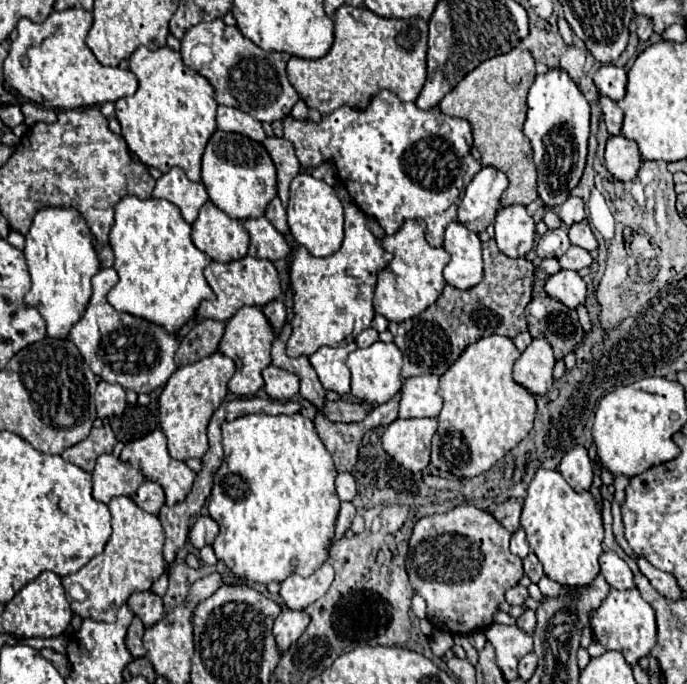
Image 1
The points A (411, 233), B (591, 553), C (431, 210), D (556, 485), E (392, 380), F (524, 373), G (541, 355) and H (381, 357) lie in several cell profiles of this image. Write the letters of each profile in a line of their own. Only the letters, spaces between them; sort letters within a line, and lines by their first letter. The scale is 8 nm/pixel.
A
B D
C
E H
F G

